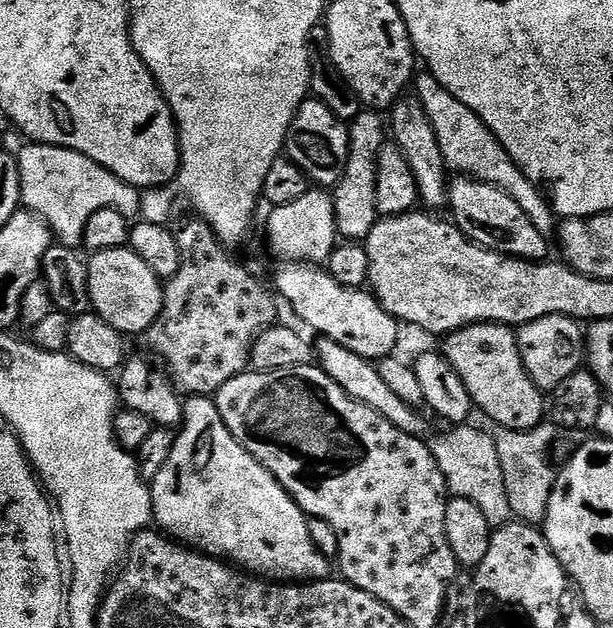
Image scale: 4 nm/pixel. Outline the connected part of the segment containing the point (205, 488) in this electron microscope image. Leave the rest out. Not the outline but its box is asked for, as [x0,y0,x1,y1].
[150,396,319,574]

